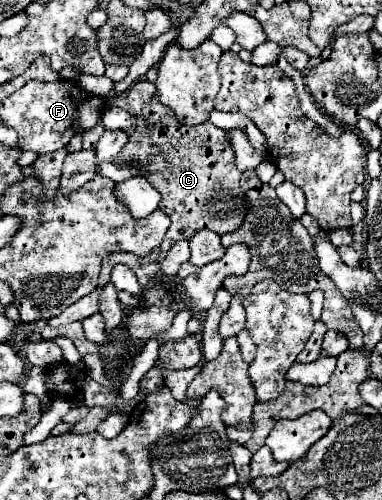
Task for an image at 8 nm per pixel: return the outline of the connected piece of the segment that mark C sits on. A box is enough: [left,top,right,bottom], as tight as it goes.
[100,81,244,287]

